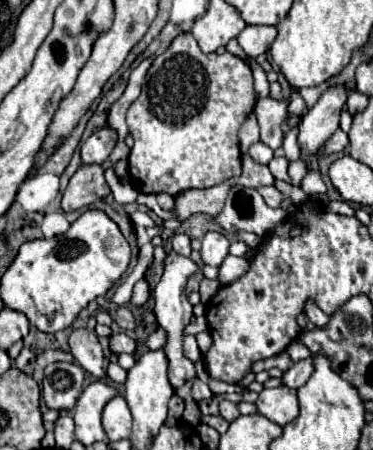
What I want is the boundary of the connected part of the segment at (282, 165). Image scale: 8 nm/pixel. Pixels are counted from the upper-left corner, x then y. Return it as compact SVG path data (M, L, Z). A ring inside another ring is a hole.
M274 157L274 159L268 163L270 173L272 173L276 179L282 179L282 181L288 179L286 167L288 167L288 159L286 159L286 157Z

